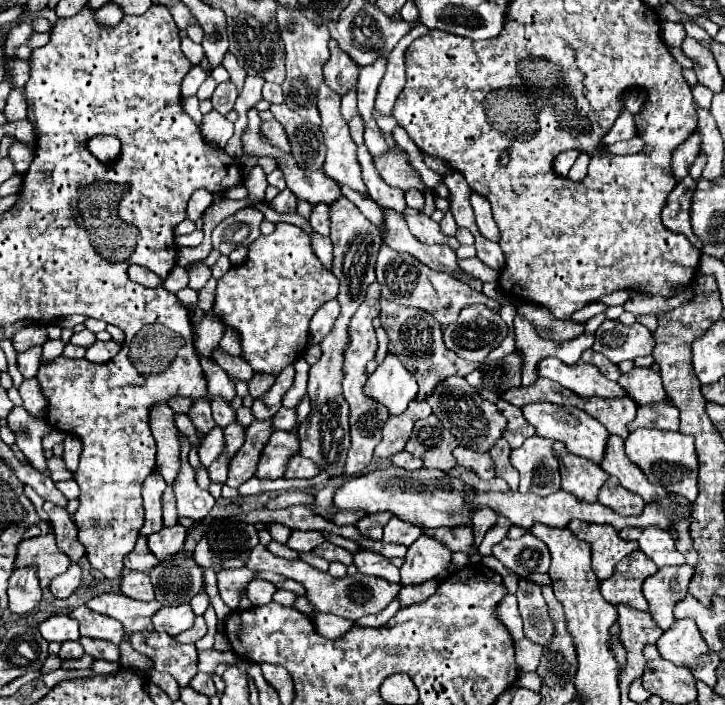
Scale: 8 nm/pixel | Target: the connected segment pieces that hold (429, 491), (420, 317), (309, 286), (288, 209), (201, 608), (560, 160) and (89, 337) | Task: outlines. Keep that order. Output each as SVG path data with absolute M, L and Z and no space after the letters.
M388 465L384 469L376 469L364 473L360 477L348 479L334 495L334 503L342 509L352 511L390 511L406 523L418 525L422 529L438 529L438 527L456 527L468 525L472 521L472 513L468 513L468 505L464 505L464 493L476 493L468 489L460 479L452 477L450 473L438 469L400 469L396 465Z
M380 299L380 319L382 319L382 327L388 333L388 351L398 355L402 365L414 373L420 391L418 391L418 399L424 399L424 395L432 393L432 389L446 377L450 375L462 375L466 377L472 369L476 369L482 364L464 361L460 359L456 353L452 353L442 339L442 327L436 319L432 319L430 313L424 313L422 309L412 309L412 307L404 307L404 305L396 305L388 299Z
M278 223L276 231L268 237L260 235L252 245L248 245L248 251L248 263L230 267L230 271L218 281L214 315L240 333L246 355L252 357L252 365L256 365L256 371L278 375L286 365L294 363L302 349L308 345L310 321L320 305L336 299L340 281L336 281L336 275L328 271L312 253L310 237L300 227L290 223Z
M284 189L284 191L280 191L280 195L270 203L270 207L272 207L274 211L278 211L278 213L296 213L296 203L298 203L298 199L296 199L288 189Z
M200 591L196 597L192 597L190 605L192 605L192 611L194 611L194 615L204 615L204 611L206 611L206 609L208 609L208 605L210 605L206 591Z
M564 151L564 153L560 153L560 157L556 157L556 161L554 161L554 169L558 171L558 175L566 177L570 167L574 165L576 157L578 157L578 151Z
M84 329L80 333L74 333L72 339L70 339L72 345L82 345L82 347L90 347L94 341L96 341L96 335L92 331L88 331L88 329Z

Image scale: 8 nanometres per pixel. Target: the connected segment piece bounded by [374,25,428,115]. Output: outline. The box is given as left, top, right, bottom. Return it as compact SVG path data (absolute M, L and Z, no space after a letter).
M416 25L406 37L402 37L402 41L394 47L394 51L388 57L388 65L386 65L386 73L380 81L378 87L378 95L376 95L376 105L374 109L382 115L390 115L392 107L398 99L398 95L402 93L404 85L406 85L406 69L404 69L404 51L406 47L420 35L426 35L428 27L424 25Z

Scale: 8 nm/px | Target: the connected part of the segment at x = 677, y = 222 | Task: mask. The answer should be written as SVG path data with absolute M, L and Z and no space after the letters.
M692 177L680 179L678 185L668 195L668 201L662 209L662 221L666 229L672 229L672 233L684 233L700 249L702 243L694 237L690 227L690 201L694 189L696 189L696 181Z

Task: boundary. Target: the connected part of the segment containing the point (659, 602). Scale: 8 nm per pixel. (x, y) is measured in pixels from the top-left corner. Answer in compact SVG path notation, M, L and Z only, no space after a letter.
M662 567L656 575L644 581L644 597L650 605L654 621L666 631L674 623L674 607L688 595L688 581L694 575L694 567Z

